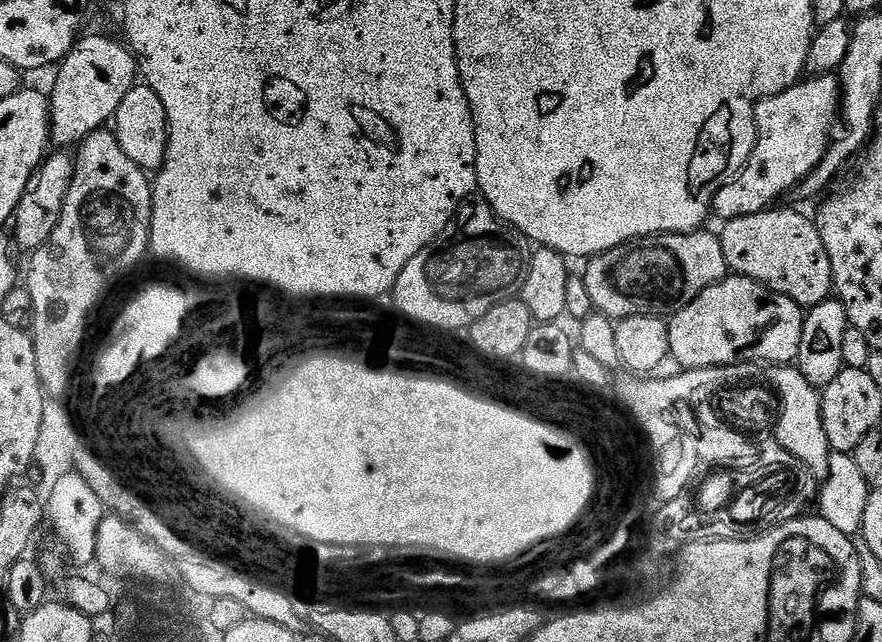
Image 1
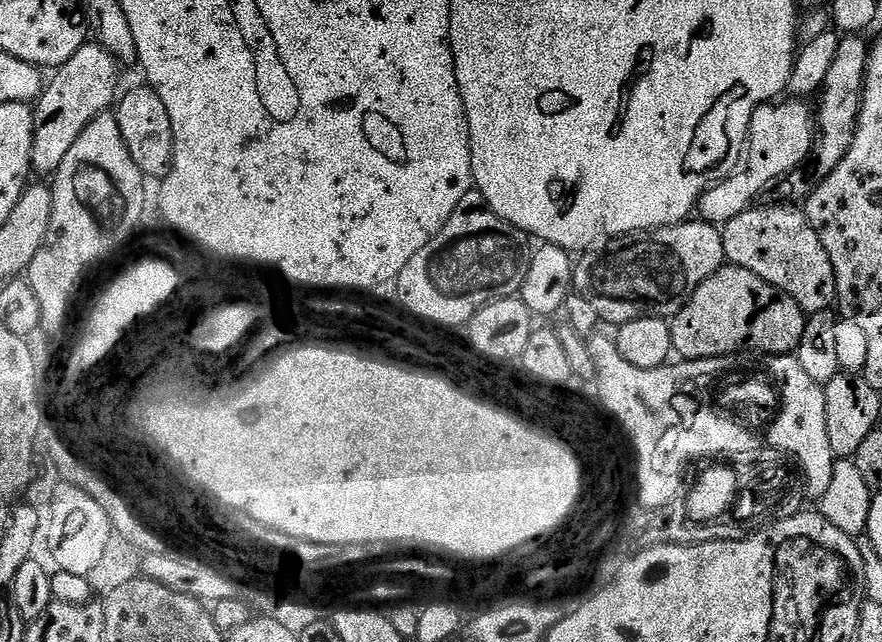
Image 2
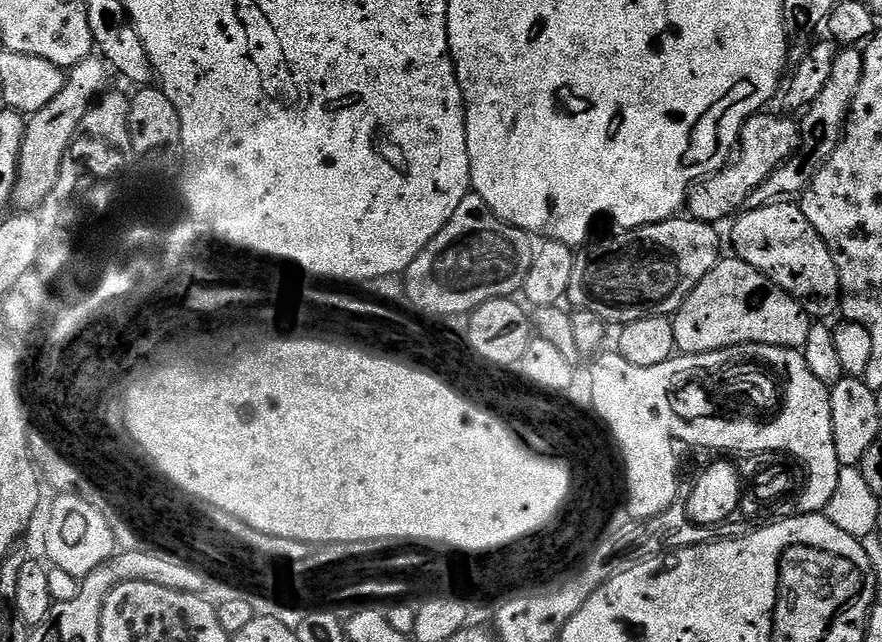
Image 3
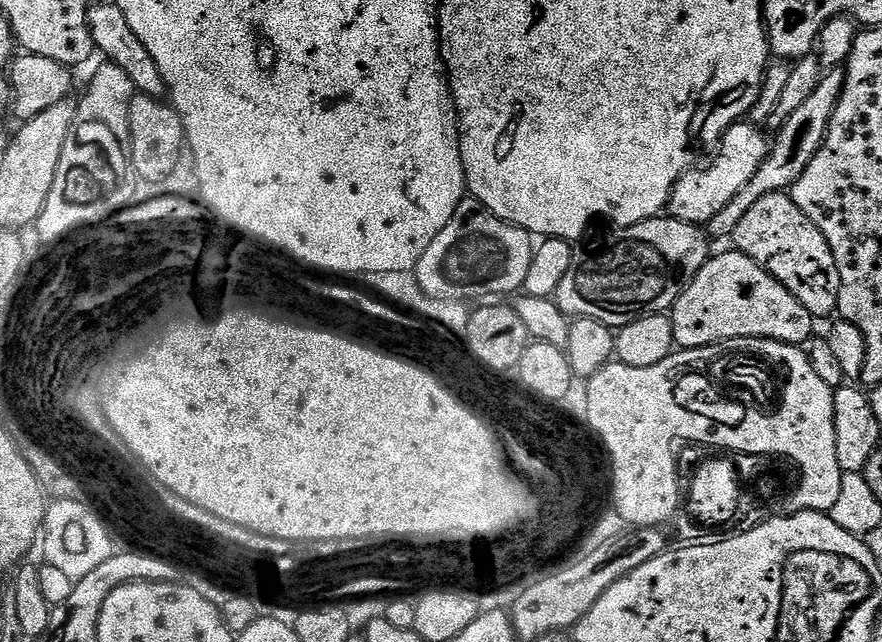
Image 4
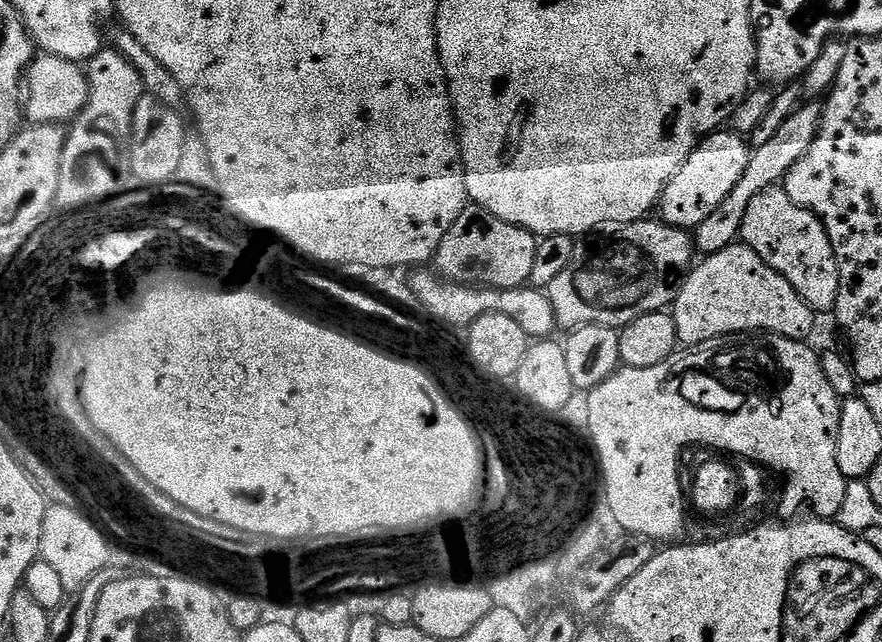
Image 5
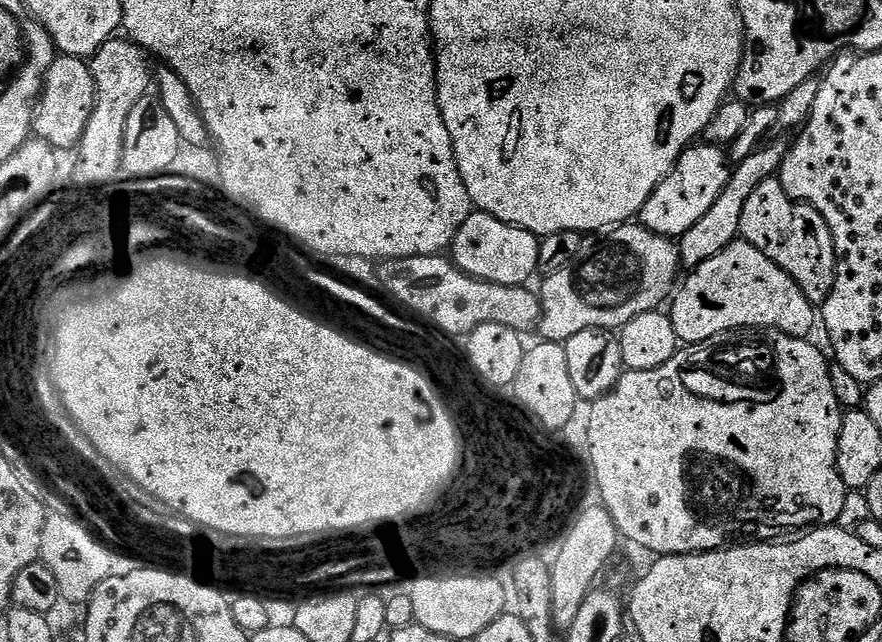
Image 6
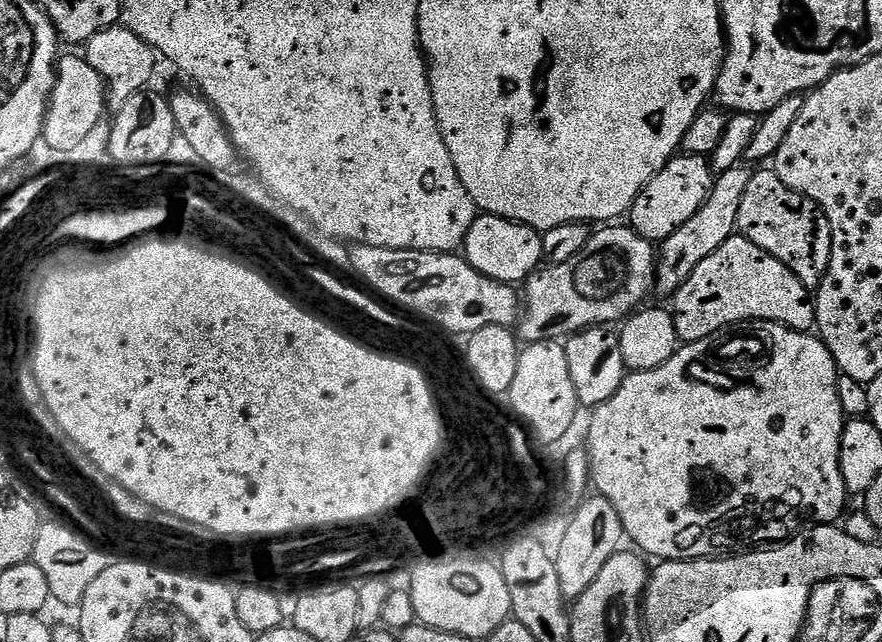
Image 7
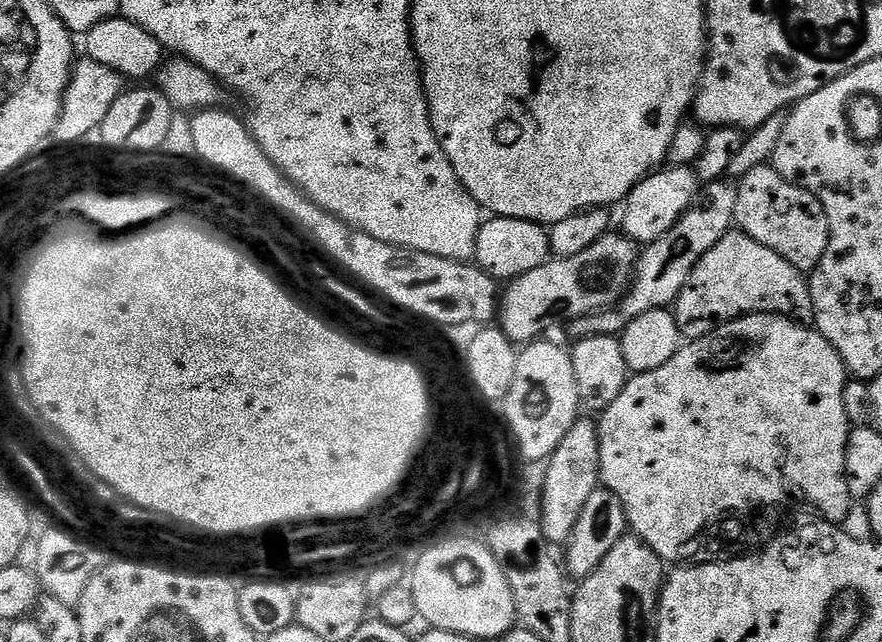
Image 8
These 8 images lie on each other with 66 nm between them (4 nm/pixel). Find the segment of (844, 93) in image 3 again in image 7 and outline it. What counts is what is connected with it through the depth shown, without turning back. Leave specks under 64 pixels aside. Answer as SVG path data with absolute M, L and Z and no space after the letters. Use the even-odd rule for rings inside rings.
M748 166L731 168L719 173L712 185L712 192L708 195L708 201L686 222L686 226L678 226L670 238L662 241L658 248L656 262L656 286L655 291L661 292L667 298L675 297L678 289L694 274L698 262L706 262L722 242L726 242L731 236L737 235L738 206L742 206L742 194L746 194L746 186L750 182L753 169Z

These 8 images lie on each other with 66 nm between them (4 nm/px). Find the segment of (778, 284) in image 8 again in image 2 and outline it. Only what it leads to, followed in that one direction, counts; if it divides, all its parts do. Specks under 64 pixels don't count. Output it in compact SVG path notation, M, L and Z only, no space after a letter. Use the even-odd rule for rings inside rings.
M725 266L706 278L680 313L671 317L672 346L675 355L685 360L737 354L787 356L799 349L805 319L806 313L794 298L770 286L758 274Z

